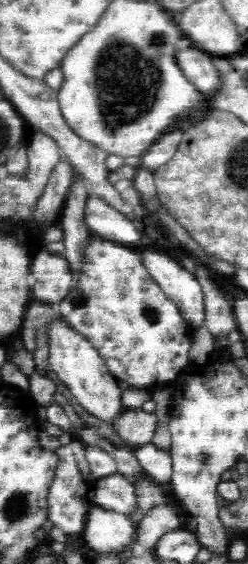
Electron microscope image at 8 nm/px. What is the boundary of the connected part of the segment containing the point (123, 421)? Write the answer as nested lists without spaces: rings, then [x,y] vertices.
[[[142,408],[124,411],[119,414],[119,418],[111,422],[113,430],[125,442],[125,450],[130,448],[131,452],[144,444],[151,443],[155,424],[157,424],[155,413],[149,414]]]

